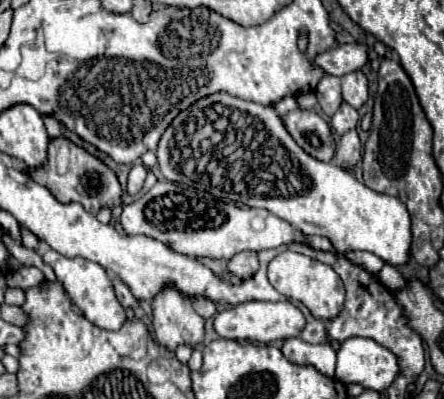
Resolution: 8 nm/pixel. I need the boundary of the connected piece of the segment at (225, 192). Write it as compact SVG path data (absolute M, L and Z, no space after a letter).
M212 94L208 98L202 98L200 102L196 102L196 110L188 108L172 120L172 124L160 138L156 156L158 168L164 178L176 184L182 182L196 190L210 192L222 202L266 208L274 216L298 228L302 234L328 238L334 250L340 254L348 254L352 250L368 250L392 266L404 266L410 260L412 228L406 206L394 196L370 190L366 184L354 178L352 170L344 170L334 162L320 162L306 154L292 140L274 106L246 102L240 98L232 98L230 94Z

